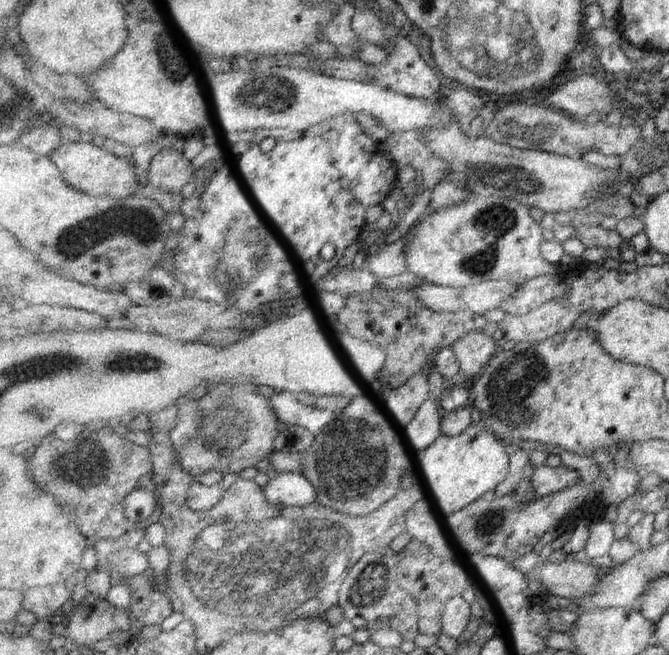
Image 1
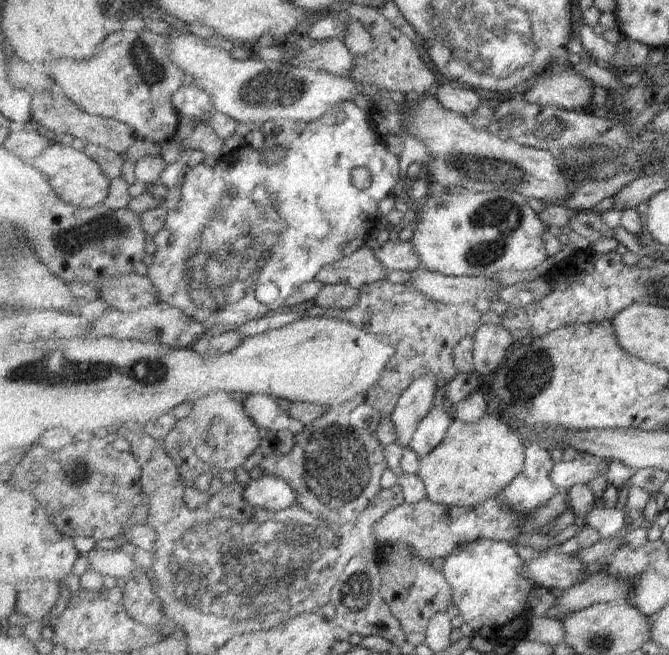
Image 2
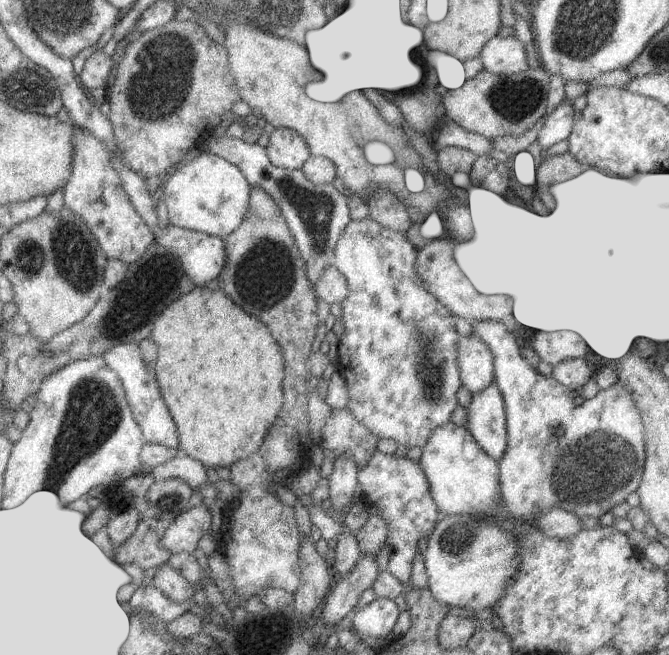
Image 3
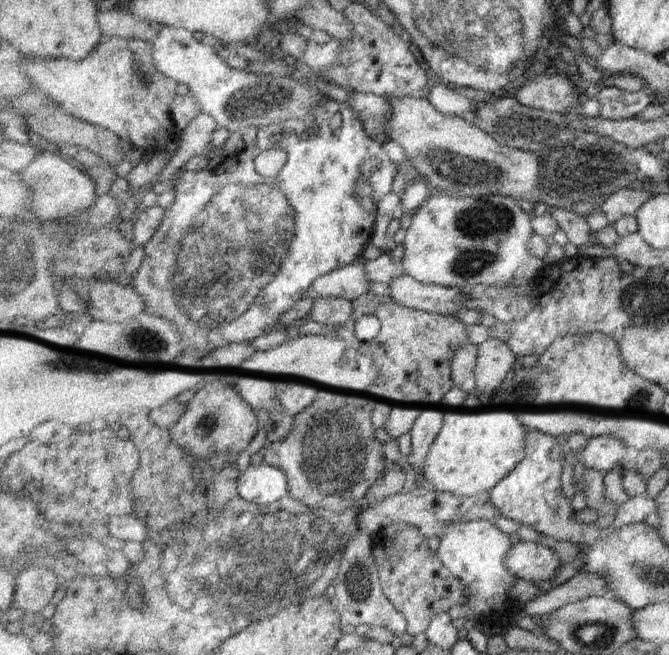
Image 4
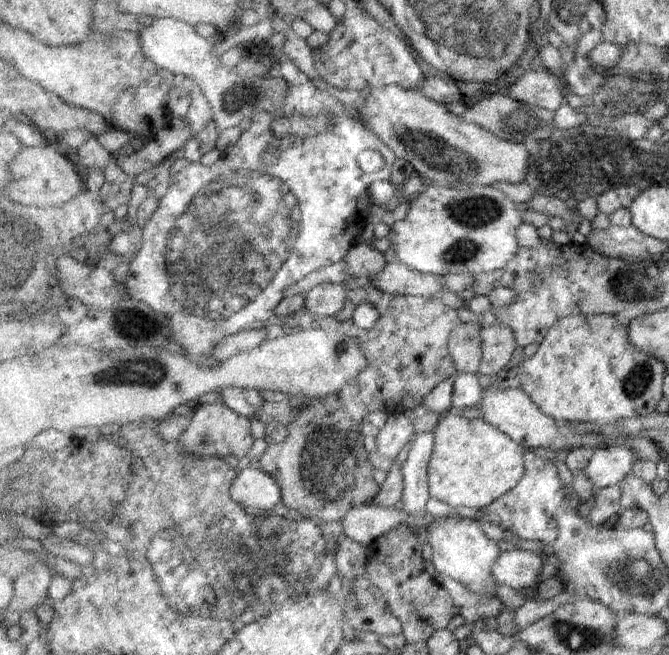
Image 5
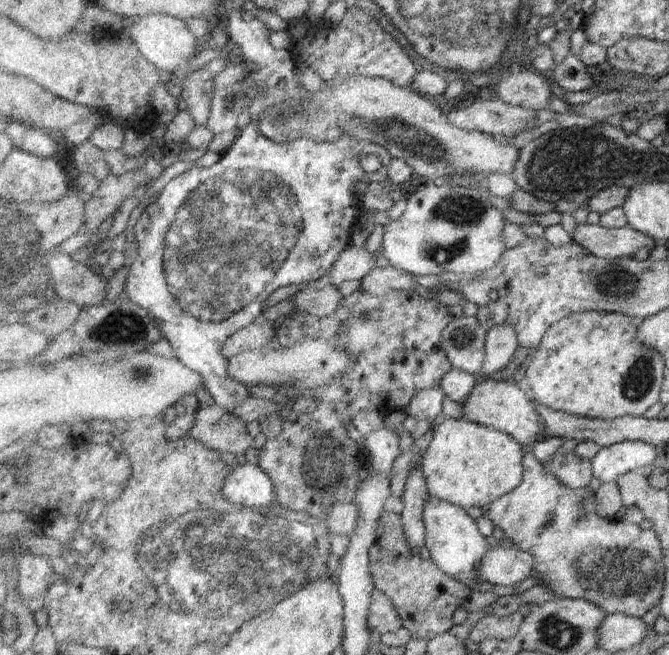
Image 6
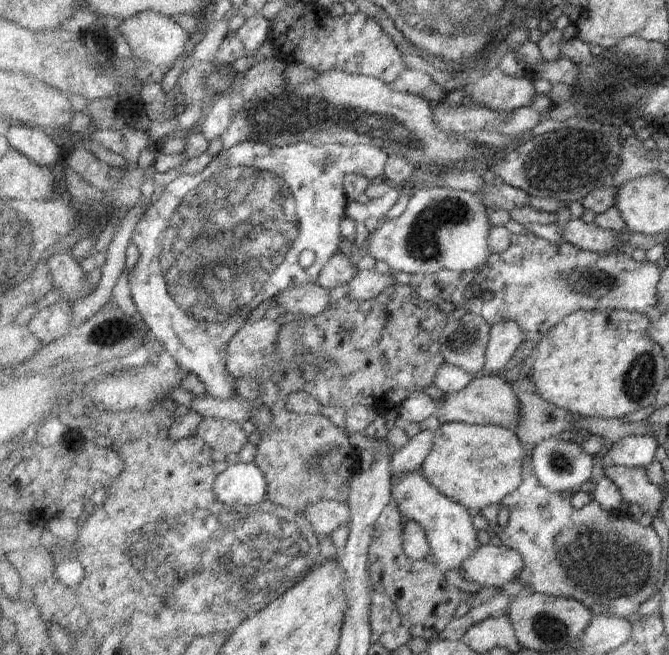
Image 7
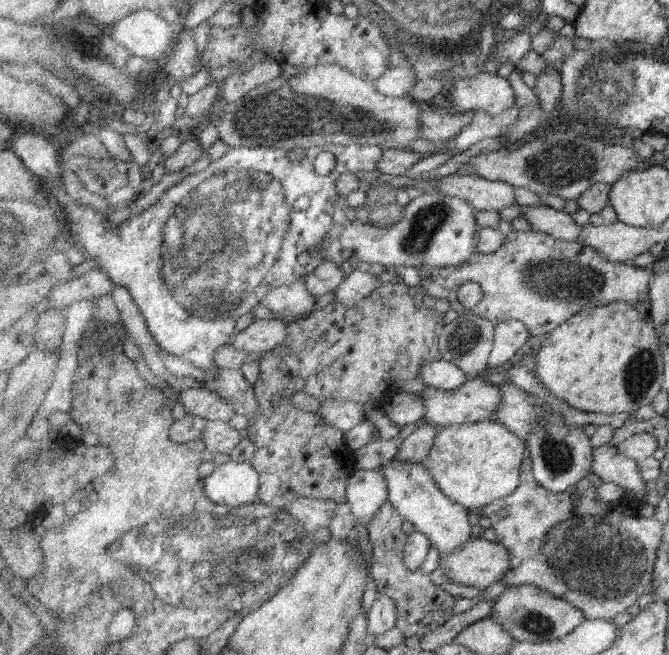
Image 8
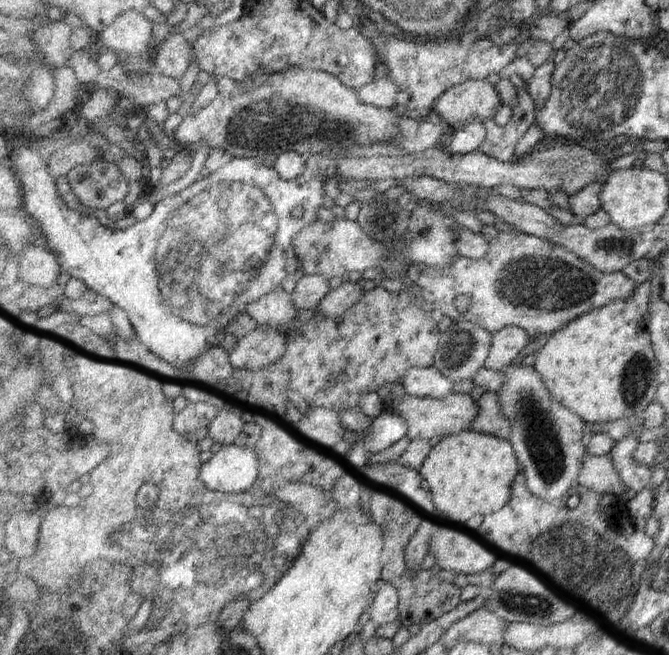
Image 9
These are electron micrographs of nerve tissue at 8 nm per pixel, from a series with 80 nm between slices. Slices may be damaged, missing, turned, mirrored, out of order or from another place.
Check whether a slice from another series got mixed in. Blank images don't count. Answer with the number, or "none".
3

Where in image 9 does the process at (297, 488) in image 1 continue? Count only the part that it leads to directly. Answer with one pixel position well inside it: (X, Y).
(234, 470)

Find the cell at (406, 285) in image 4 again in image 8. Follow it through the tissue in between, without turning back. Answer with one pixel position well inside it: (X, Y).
(360, 284)

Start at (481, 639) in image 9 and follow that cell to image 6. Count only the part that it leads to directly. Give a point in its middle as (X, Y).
(506, 628)

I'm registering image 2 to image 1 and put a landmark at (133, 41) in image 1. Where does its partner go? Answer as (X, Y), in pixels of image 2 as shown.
(115, 50)

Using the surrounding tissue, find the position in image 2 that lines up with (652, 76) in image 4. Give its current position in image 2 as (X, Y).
(652, 72)

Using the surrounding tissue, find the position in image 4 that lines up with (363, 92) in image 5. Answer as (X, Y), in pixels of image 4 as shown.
(363, 96)

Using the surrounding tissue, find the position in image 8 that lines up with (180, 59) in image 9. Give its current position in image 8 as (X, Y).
(183, 53)

